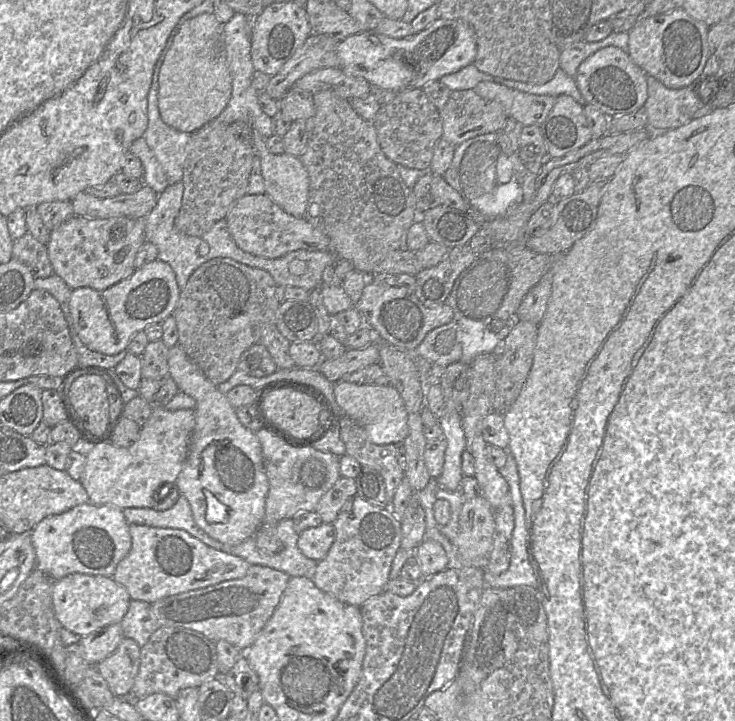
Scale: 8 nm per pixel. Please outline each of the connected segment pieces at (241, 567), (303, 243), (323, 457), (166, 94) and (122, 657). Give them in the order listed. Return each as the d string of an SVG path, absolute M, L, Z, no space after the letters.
M130 524L129 533L131 549L117 564L112 578L128 591L131 600L152 604L167 596L241 579L251 566L242 558L205 545L182 529Z
M245 194L236 200L225 217L234 243L254 256L276 259L296 250L330 251L330 241L304 218L282 210L266 194Z
M260 428L256 433L263 456L263 466L268 479L264 523L277 526L284 519L292 519L300 512L313 512L322 496L341 477L339 457L313 447L292 447L282 439Z
M202 13L181 23L165 46L158 79L161 119L173 129L192 133L218 117L231 96L231 76L223 42L223 24L214 13Z
M123 638L117 649L96 665L115 697L131 693L140 666L140 647L131 638Z

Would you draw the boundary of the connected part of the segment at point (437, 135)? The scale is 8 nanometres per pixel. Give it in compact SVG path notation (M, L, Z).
M421 88L397 92L390 103L381 106L373 125L378 144L388 159L407 168L428 171L434 146L442 138L442 122L438 109Z

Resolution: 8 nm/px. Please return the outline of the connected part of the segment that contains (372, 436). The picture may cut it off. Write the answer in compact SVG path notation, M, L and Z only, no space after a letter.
M340 380L334 384L334 398L342 413L362 427L372 443L401 445L407 437L408 412L392 385L358 385Z

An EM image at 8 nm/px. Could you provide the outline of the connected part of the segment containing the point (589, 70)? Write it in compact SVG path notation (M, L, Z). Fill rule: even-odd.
M608 46L596 51L578 67L575 81L587 104L599 108L607 117L633 113L647 100L646 73L629 57L626 50Z

